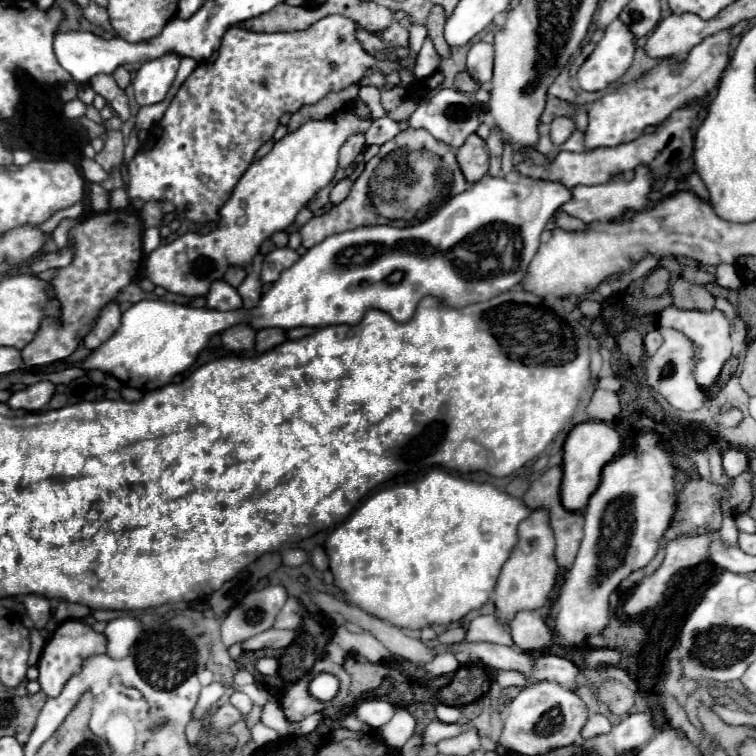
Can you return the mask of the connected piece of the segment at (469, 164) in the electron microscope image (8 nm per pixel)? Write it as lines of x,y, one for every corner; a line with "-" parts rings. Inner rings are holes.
470,135
466,143
456,151
458,165
464,173
464,179
472,185
488,173
488,153
486,143
478,135

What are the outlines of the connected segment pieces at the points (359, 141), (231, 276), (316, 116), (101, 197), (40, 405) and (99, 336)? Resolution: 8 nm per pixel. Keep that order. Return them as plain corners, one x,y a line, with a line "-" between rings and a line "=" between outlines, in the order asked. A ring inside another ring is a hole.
354,133
352,137
348,137
348,141
342,145
342,149
340,149
340,167
350,167
354,161
356,161
356,157
362,153
362,149
364,149
364,133
=
230,267
224,275
224,281
230,283
232,287
238,287
244,281
244,277
246,277
246,271
242,267
=
358,85
337,92
329,93
316,105
305,105
293,114
288,123
288,133
297,130
302,124
310,119
319,120
332,115
335,111
345,108
350,102
358,98
=
92,183
90,185
90,193
88,193
88,203
92,207
92,211
96,213
102,213
102,211
108,211
108,191
98,185
98,183
=
40,381
36,385
24,387
22,391
14,391
6,401
10,409
26,409
26,411
42,411
46,409
50,397
54,395
54,385
50,381
=
116,301
108,303
100,311
100,315
98,315
96,325
92,327
92,331
84,337
84,347
90,349
90,351
94,351
100,345
104,345
104,341
108,341
108,337
112,337
112,333
120,327
120,315
122,313
118,309
118,303

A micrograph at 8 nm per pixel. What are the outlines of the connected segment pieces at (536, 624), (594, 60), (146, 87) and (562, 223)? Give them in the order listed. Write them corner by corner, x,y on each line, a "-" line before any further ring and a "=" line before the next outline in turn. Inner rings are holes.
520,611
510,623
510,633
514,643
528,653
544,653
554,643
554,631
532,611
=
622,21
606,27
604,37
598,41
592,55
576,73
576,81
584,91
600,91
618,81
632,63
634,35
=
166,53
158,59
146,61
131,83
136,102
140,106
149,106
164,100
176,79
178,67
180,57
176,53
=
562,213
562,215
558,215
558,227
566,229
566,231
584,231
586,225
580,219
574,219
574,217

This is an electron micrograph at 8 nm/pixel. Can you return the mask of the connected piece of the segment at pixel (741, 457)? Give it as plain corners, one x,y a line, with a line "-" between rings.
728,447
722,453
722,467
726,471
726,475
730,479
738,477
742,471
746,471
748,467
748,453
744,449
736,449
736,447

